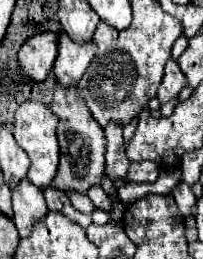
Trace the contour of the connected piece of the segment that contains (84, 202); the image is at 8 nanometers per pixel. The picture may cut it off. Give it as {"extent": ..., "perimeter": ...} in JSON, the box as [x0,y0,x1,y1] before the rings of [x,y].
{"extent":[69,193,95,215],"perimeter":[[[69,193],[69,199],[71,199],[71,203],[73,203],[73,207],[77,207],[81,213],[87,213],[87,215],[91,215],[93,211],[95,211],[95,205],[93,205],[93,201],[87,197],[87,195],[79,195],[79,193]]]}

